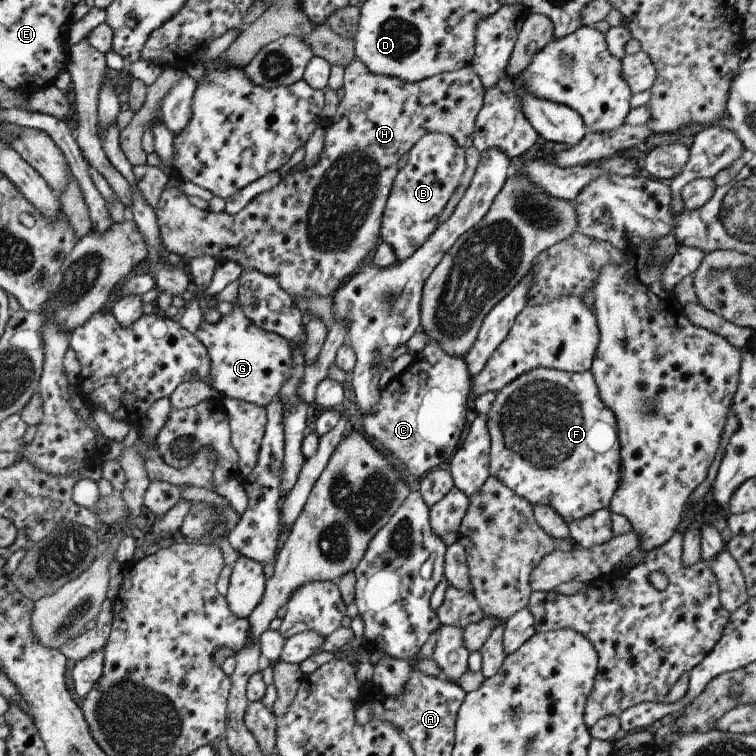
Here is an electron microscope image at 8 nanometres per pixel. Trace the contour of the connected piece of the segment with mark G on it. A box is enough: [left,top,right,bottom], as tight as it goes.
[194,302,293,407]

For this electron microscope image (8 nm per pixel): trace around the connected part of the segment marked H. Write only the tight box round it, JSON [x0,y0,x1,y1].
[156,57,485,298]

